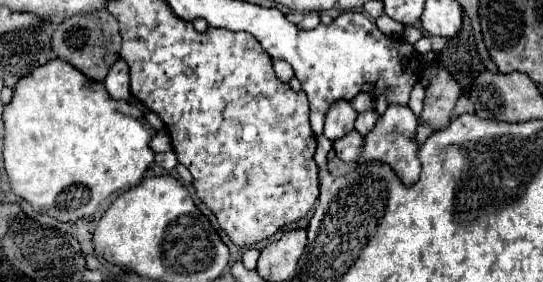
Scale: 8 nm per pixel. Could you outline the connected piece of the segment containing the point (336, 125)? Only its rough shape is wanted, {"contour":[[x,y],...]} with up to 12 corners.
{"contour":[[347,100],[327,110],[323,134],[339,140],[353,130],[357,112]]}

